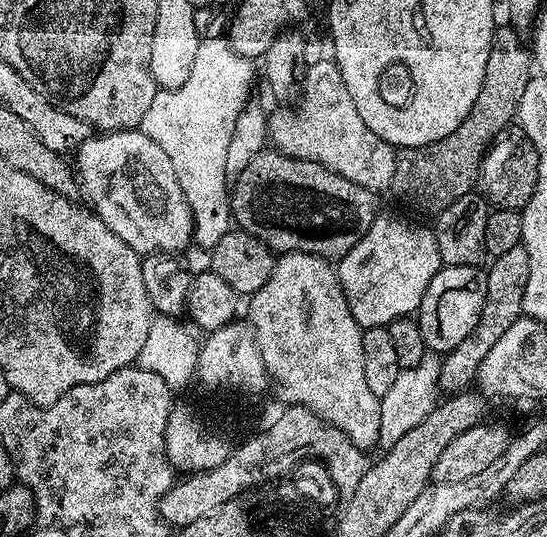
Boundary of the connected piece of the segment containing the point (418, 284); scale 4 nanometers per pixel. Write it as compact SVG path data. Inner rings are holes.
M385 213L378 214L356 247L336 267L338 282L352 317L363 329L383 328L396 318L415 314L428 283L442 268L433 230Z

